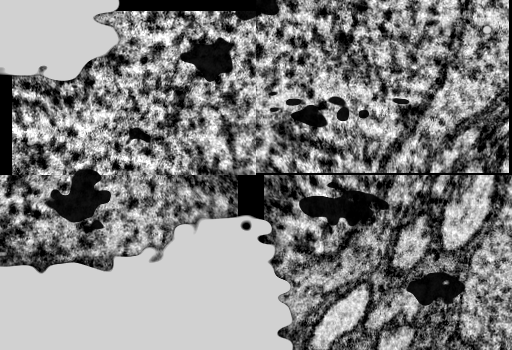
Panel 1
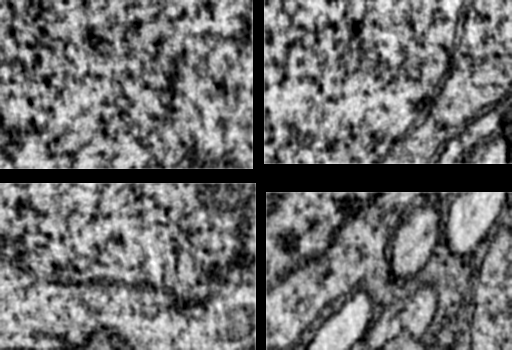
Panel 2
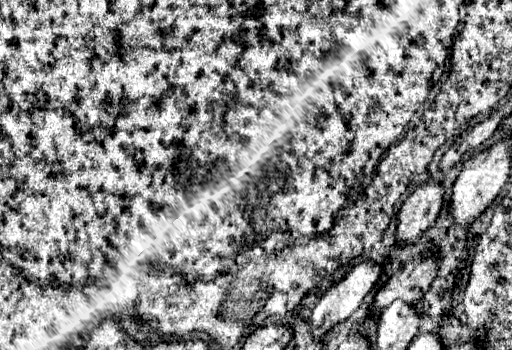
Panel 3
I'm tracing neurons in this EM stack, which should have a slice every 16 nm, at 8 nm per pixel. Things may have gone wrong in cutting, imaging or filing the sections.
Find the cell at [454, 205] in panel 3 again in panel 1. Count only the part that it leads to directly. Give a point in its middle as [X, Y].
[468, 206]

